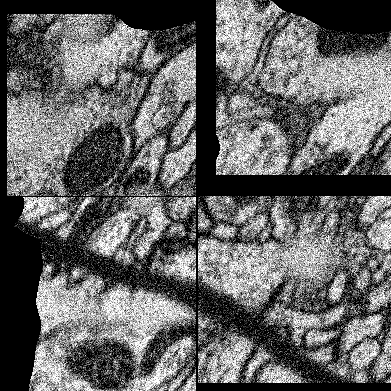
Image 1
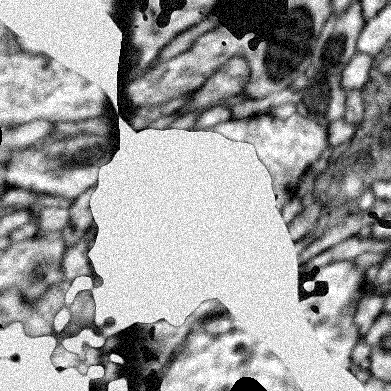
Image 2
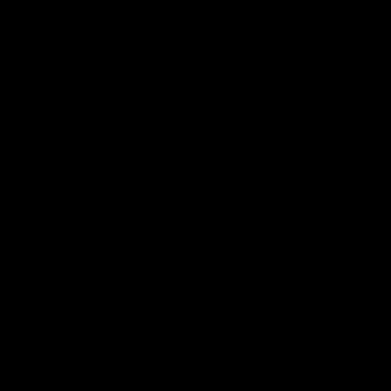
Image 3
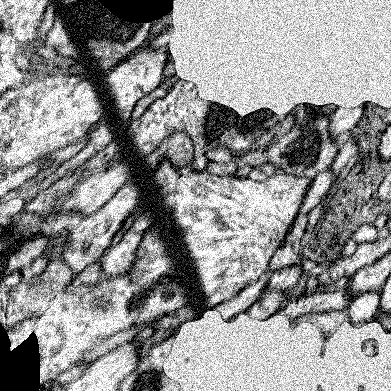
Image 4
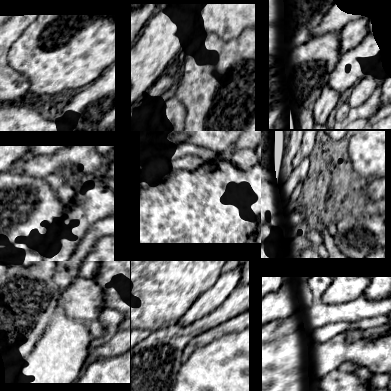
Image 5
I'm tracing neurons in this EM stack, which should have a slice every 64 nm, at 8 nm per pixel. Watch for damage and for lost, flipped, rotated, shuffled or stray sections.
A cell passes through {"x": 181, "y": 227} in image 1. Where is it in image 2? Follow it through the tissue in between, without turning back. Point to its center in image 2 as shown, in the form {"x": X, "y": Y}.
{"x": 228, "y": 83}

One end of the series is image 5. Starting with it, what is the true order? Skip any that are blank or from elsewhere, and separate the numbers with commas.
5, 2, 4, 1

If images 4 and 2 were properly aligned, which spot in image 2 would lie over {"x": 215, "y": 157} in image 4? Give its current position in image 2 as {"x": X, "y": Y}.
{"x": 245, "y": 99}

